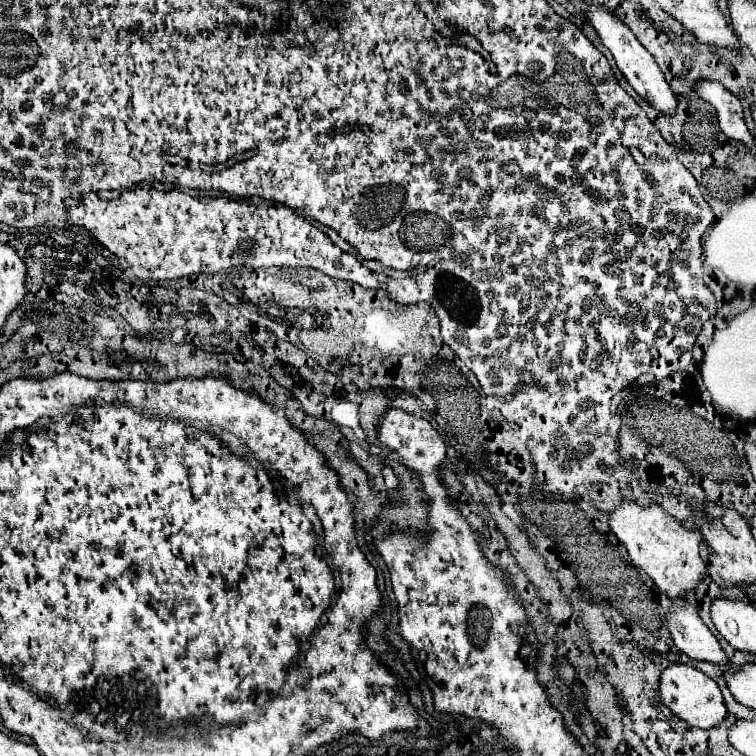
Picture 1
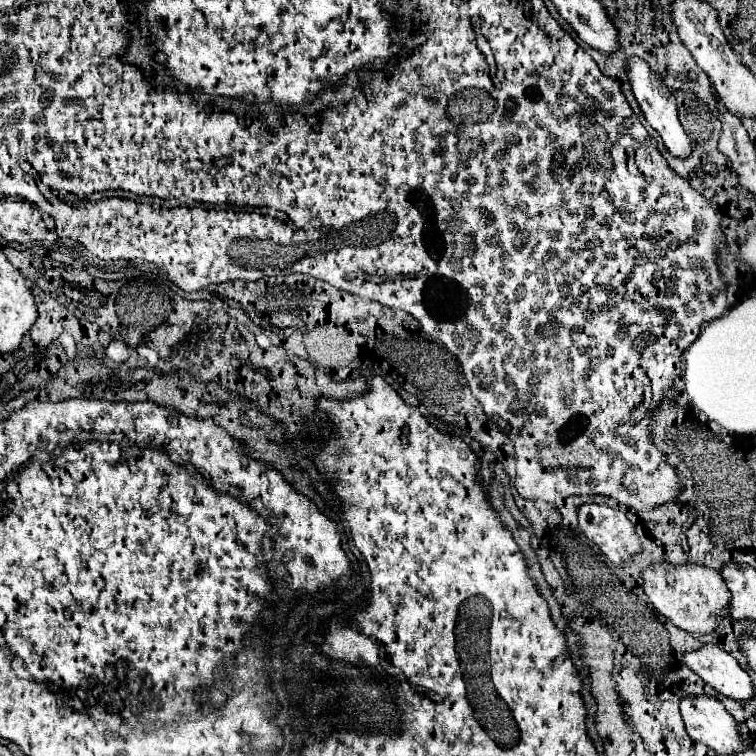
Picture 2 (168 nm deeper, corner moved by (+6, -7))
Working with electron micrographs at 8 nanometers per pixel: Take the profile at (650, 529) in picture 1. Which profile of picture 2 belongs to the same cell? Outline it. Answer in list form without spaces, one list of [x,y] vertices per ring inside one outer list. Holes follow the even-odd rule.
[[[658,561],[642,571],[642,581],[644,593],[650,599],[650,603],[676,627],[690,631],[694,637],[714,631],[718,627],[718,621],[724,615],[728,615],[730,591],[722,575],[708,565],[698,563],[674,565],[670,561]]]

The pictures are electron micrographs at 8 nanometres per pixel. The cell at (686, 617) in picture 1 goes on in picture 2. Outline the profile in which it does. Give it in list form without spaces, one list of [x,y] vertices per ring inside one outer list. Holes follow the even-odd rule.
[[[702,645],[700,649],[684,651],[680,661],[726,697],[744,701],[754,693],[748,673],[718,645]]]

